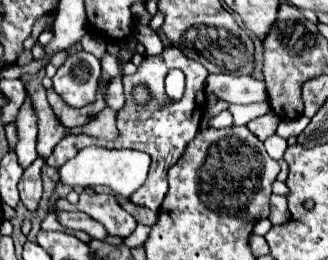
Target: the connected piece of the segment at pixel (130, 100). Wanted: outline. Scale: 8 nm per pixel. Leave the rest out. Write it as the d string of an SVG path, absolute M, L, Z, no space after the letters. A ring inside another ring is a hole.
M165 46L161 54L145 56L143 64L137 68L137 72L133 76L123 76L123 88L125 88L127 104L117 116L119 136L115 140L107 142L107 140L91 138L87 134L69 134L55 146L53 154L47 158L47 164L59 168L67 160L71 160L81 148L85 148L89 144L97 144L103 148L141 150L141 152L151 156L151 168L149 168L149 176L147 176L145 184L133 196L129 196L129 200L133 204L141 204L141 206L147 206L151 210L159 210L161 202L167 194L167 170L181 158L189 140L193 140L193 136L199 132L199 124L201 124L201 118L205 112L205 100L207 100L205 98L205 78L207 76L209 76L207 68L203 68L195 60L189 60L177 46ZM173 68L177 68L185 74L185 94L179 102L171 102L165 94L165 76ZM139 84L147 86L147 90L151 92L151 100L145 104L137 104L133 94L131 94L133 88Z

